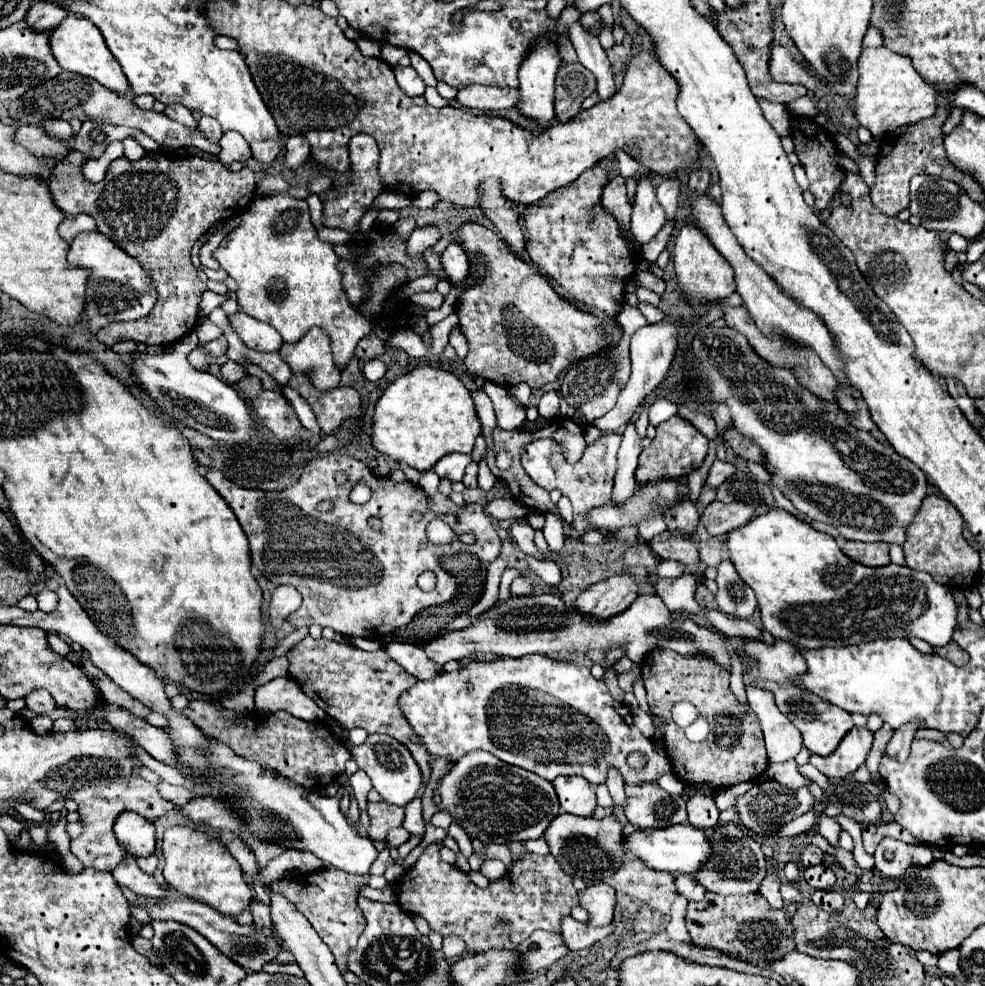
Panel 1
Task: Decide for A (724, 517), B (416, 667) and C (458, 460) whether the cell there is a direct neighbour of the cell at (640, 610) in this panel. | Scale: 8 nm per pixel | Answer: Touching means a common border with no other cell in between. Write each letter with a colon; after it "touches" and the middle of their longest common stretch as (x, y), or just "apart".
A: apart
B: touches (428, 657)
C: apart

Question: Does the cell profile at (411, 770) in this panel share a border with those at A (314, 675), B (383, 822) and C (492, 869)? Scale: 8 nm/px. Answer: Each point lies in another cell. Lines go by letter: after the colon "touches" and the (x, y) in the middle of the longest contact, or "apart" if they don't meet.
A: touches (406, 748)
B: touches (393, 804)
C: apart

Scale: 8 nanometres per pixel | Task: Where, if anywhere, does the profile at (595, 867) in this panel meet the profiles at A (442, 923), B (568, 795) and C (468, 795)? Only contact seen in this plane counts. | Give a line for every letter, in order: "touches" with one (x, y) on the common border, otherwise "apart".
A: touches (560, 864)
B: touches (576, 815)
C: touches (550, 823)

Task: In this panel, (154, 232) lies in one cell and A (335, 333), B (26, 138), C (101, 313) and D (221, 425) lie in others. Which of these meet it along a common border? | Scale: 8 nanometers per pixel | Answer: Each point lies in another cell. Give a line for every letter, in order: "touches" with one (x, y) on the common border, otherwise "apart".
A: touches (249, 204)
B: touches (65, 156)
C: touches (142, 268)
D: touches (179, 338)

